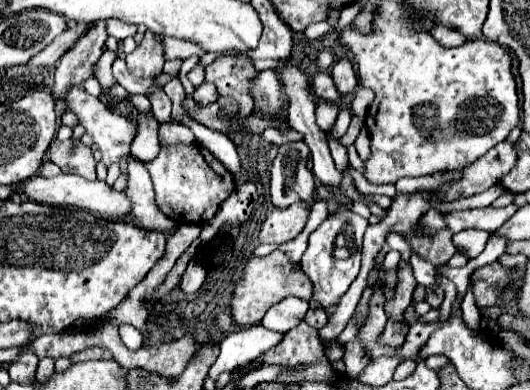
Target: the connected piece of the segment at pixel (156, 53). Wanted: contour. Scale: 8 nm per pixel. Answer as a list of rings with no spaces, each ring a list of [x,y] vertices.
[[[152,32],[144,34],[144,40],[138,44],[138,48],[126,56],[126,62],[128,70],[138,78],[154,78],[162,72],[164,52],[160,52],[160,44],[156,44]]]

